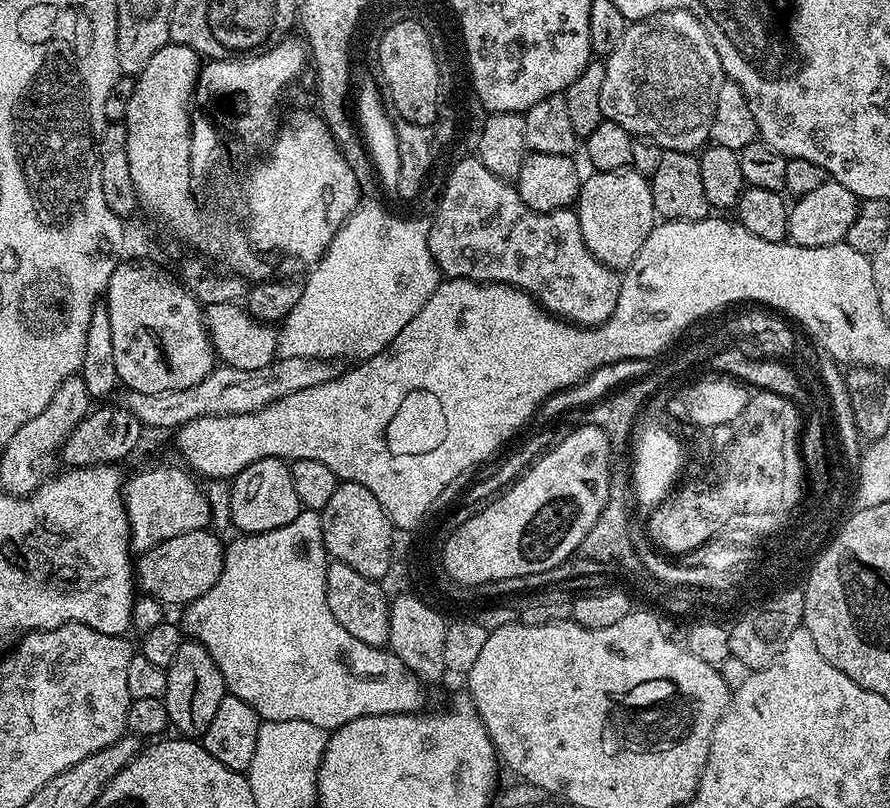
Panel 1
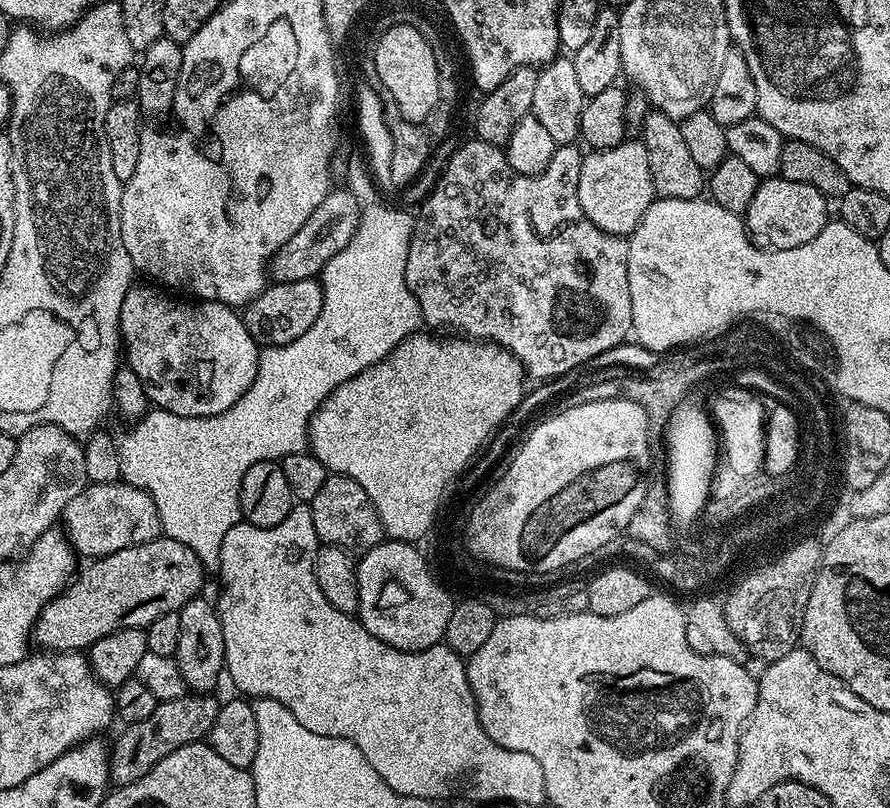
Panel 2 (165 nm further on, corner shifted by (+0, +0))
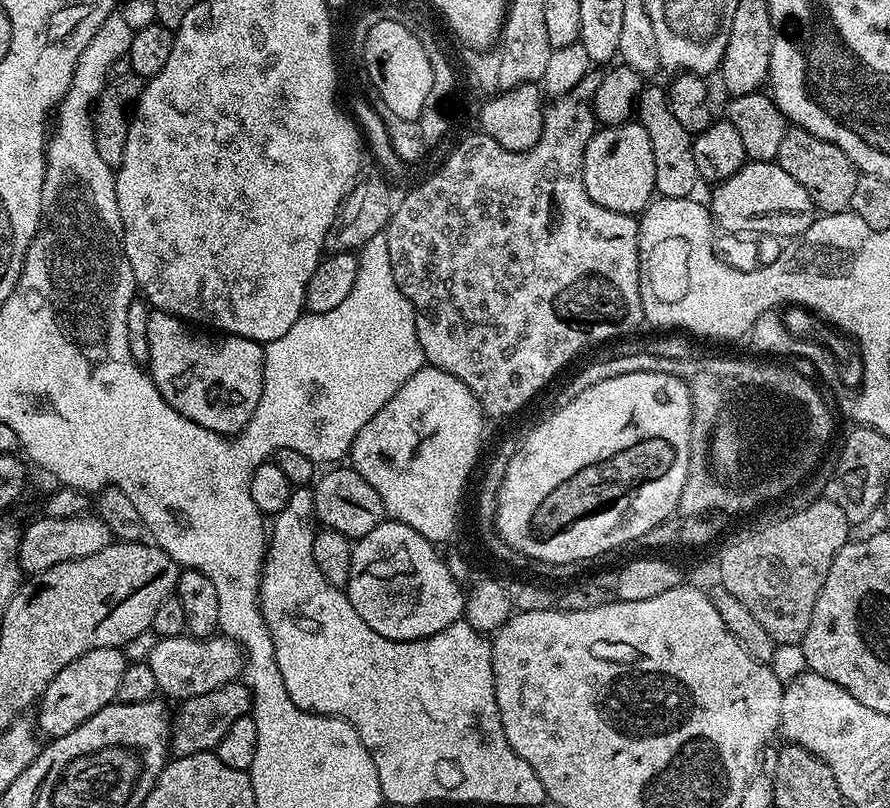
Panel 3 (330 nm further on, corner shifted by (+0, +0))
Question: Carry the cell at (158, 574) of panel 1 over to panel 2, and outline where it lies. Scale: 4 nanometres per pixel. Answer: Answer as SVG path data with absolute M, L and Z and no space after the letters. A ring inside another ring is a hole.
M163 534L156 537L150 542L142 542L138 546L126 546L126 550L118 550L109 556L95 557L91 562L77 571L73 581L64 588L58 595L51 600L48 605L40 612L39 618L36 620L34 629L35 643L41 644L41 649L51 650L54 652L80 652L81 650L91 649L92 643L98 638L102 638L106 634L114 634L120 628L142 628L147 629L150 622L154 622L154 618L162 618L162 614L170 614L171 612L179 612L182 606L186 606L186 602L197 599L201 595L200 587L204 584L204 576L206 569L202 566L202 562L198 558L198 554L194 554L194 550L190 550L190 546L186 546L182 542L174 542L170 537Z

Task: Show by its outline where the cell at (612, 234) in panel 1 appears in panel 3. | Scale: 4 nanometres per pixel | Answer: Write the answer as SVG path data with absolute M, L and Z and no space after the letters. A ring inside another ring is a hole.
M638 122L610 124L597 127L590 138L584 155L584 185L586 194L606 206L606 210L627 216L643 213L654 199L654 150L650 147L650 134Z

